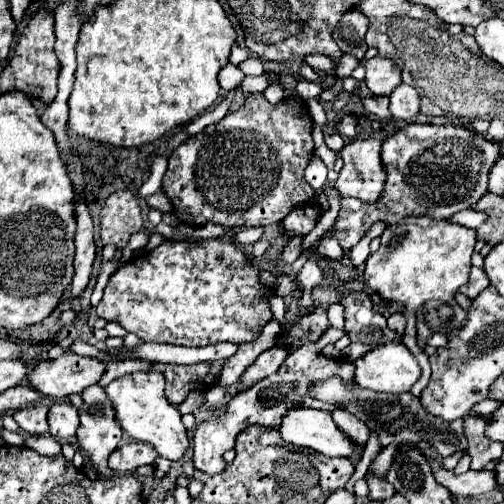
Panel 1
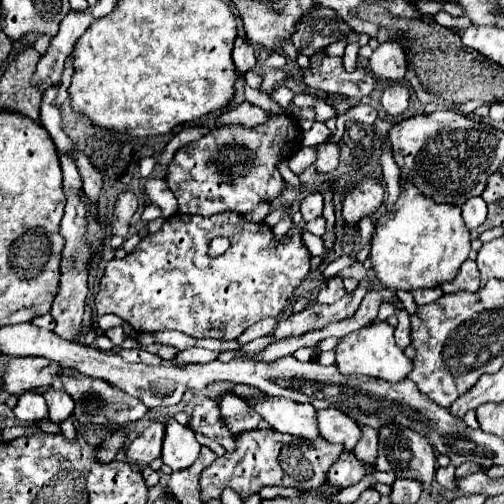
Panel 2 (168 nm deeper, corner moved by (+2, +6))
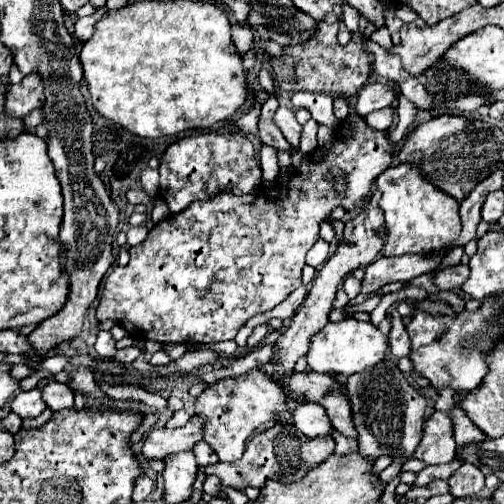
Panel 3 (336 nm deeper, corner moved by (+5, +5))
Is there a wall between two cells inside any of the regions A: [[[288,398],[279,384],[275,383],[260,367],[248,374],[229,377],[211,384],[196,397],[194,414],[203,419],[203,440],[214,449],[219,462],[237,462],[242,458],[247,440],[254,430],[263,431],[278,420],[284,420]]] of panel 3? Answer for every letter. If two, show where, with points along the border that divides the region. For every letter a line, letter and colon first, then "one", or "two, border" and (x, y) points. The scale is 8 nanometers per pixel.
A: one

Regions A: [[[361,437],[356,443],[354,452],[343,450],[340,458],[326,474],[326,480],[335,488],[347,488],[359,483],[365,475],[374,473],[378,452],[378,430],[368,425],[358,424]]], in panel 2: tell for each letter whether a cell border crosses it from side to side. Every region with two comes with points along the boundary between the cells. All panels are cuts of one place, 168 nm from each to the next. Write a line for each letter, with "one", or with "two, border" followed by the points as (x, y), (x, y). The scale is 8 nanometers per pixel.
A: two, border (354, 451), (354, 454), (359, 459), (373, 467)

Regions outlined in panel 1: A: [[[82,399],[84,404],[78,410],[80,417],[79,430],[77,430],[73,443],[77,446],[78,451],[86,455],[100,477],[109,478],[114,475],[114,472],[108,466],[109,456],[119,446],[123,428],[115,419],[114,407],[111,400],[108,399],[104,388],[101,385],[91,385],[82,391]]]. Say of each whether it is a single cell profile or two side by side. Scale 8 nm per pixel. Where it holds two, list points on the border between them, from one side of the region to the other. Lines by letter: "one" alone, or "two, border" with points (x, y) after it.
A: one

